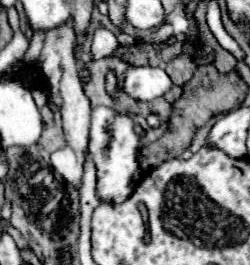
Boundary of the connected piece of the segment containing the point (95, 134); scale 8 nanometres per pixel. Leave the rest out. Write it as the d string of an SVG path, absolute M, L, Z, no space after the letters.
M96 106L92 110L92 128L90 128L90 154L96 162L96 194L102 202L120 204L132 194L132 174L140 168L138 164L138 138L134 134L134 120L118 112L116 108Z

